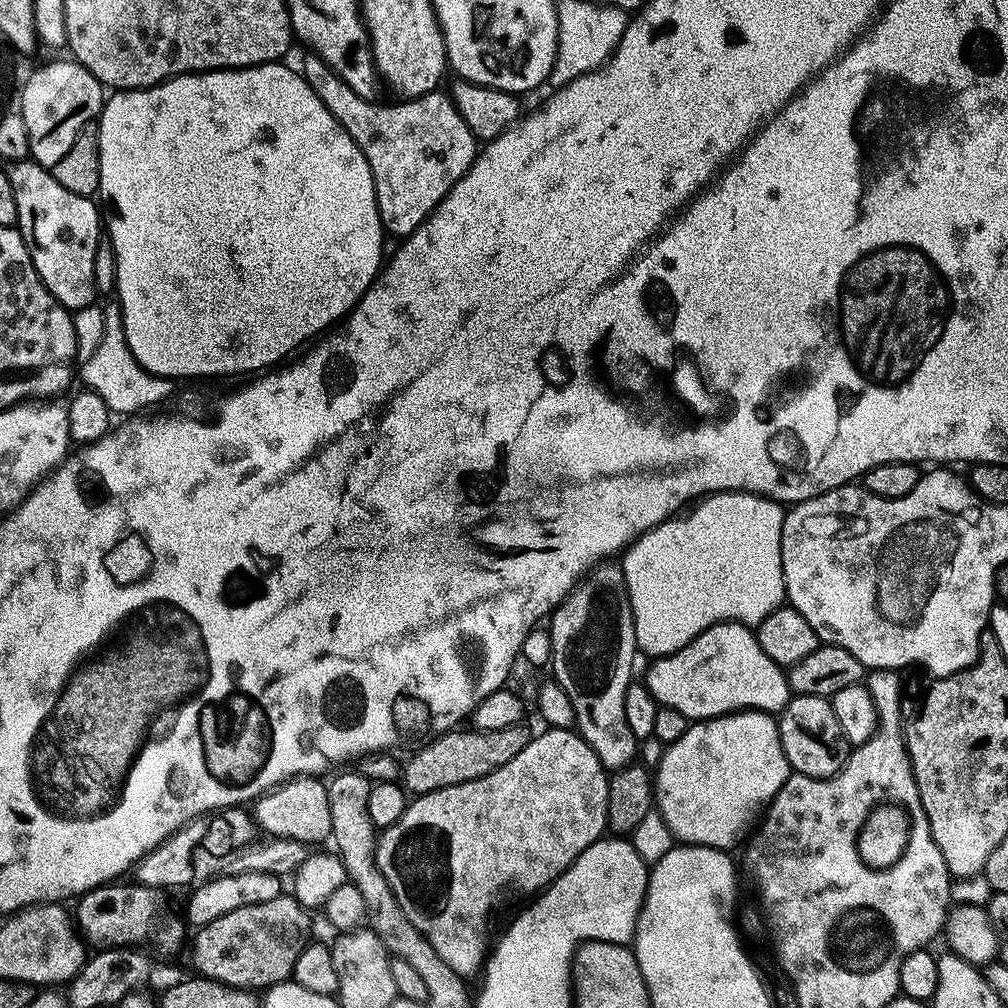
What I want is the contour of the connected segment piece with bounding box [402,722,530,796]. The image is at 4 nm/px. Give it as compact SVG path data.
M521 722L507 726L506 729L485 732L453 730L441 733L427 746L417 747L420 749L408 761L406 759L403 761L403 787L416 796L425 796L428 792L442 790L446 786L474 782L474 778L494 774L494 770L506 766L506 762L510 762L528 744L530 731L528 732L526 724Z

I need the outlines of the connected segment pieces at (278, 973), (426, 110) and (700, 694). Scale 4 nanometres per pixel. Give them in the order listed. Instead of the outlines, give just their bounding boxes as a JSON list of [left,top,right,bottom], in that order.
[[192,894,313,990],[302,54,478,238],[642,620,790,722]]

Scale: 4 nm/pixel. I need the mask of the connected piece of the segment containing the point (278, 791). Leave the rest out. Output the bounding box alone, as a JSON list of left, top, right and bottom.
[254,776,332,846]

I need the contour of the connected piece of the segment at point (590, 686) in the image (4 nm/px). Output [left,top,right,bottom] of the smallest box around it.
[548,562,638,770]

